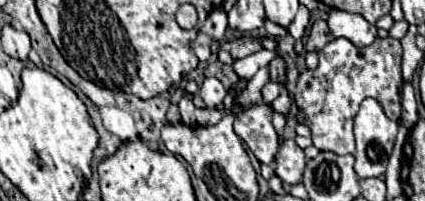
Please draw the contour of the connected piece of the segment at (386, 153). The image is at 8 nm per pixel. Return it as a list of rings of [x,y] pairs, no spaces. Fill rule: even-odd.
[[[367,98],[355,116],[355,174],[359,178],[375,178],[385,174],[399,122],[385,116],[377,100]]]

